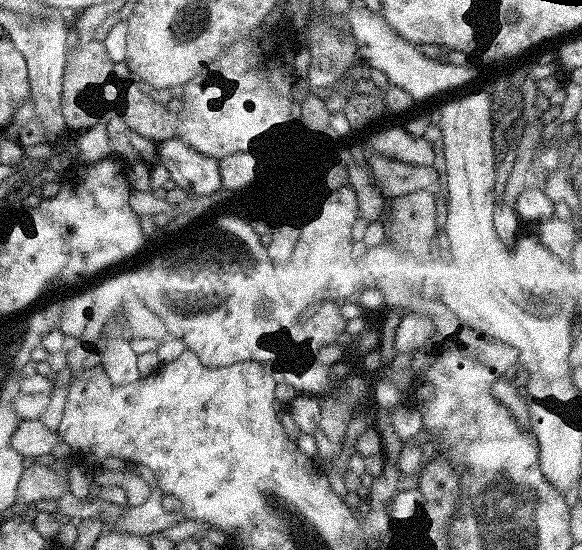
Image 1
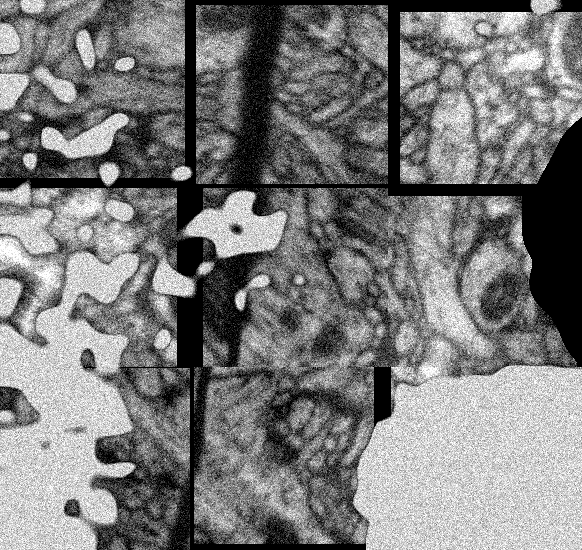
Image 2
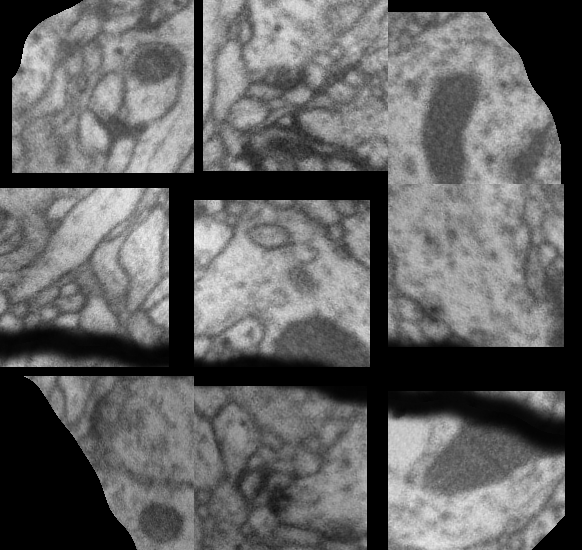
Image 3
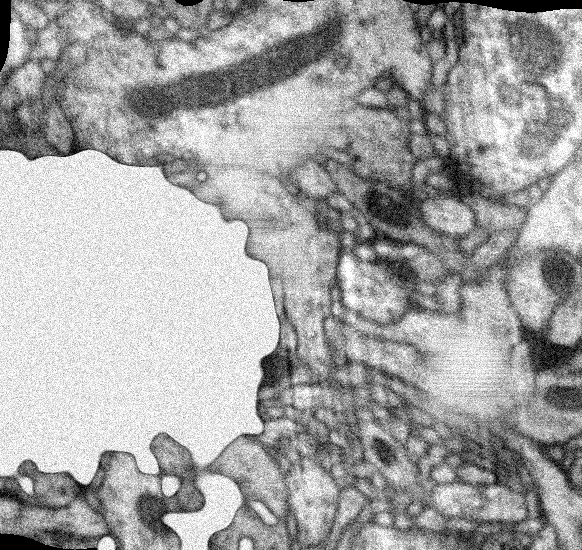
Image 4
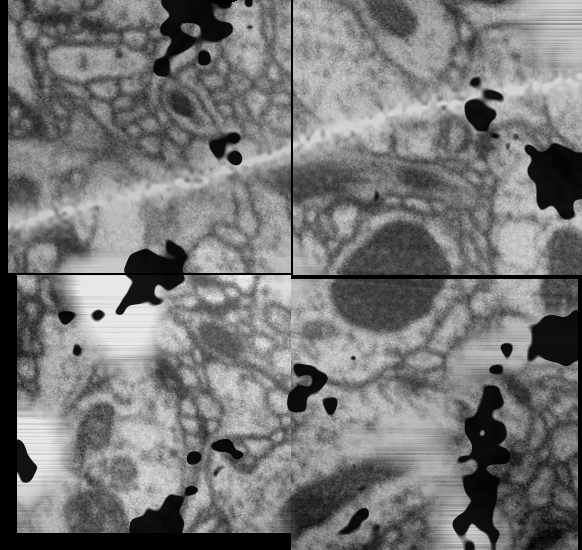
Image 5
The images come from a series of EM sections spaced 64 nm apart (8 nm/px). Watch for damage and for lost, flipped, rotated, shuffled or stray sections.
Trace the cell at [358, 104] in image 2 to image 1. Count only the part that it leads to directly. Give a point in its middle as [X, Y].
[427, 82]

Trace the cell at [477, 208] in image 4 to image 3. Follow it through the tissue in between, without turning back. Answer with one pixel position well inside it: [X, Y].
[233, 83]

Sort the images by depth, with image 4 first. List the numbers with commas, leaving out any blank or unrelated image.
4, 5, 3, 1, 2

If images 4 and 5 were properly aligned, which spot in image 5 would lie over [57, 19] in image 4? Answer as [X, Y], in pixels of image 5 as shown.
[546, 502]

